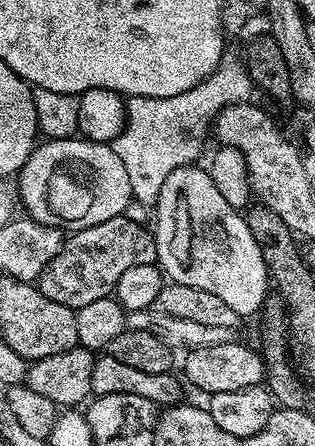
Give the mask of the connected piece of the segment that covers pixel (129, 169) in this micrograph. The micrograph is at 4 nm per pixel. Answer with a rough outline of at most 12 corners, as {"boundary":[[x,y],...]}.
{"boundary":[[227,61],[183,93],[126,100],[113,140],[136,204],[198,160],[191,131],[244,102]]}

